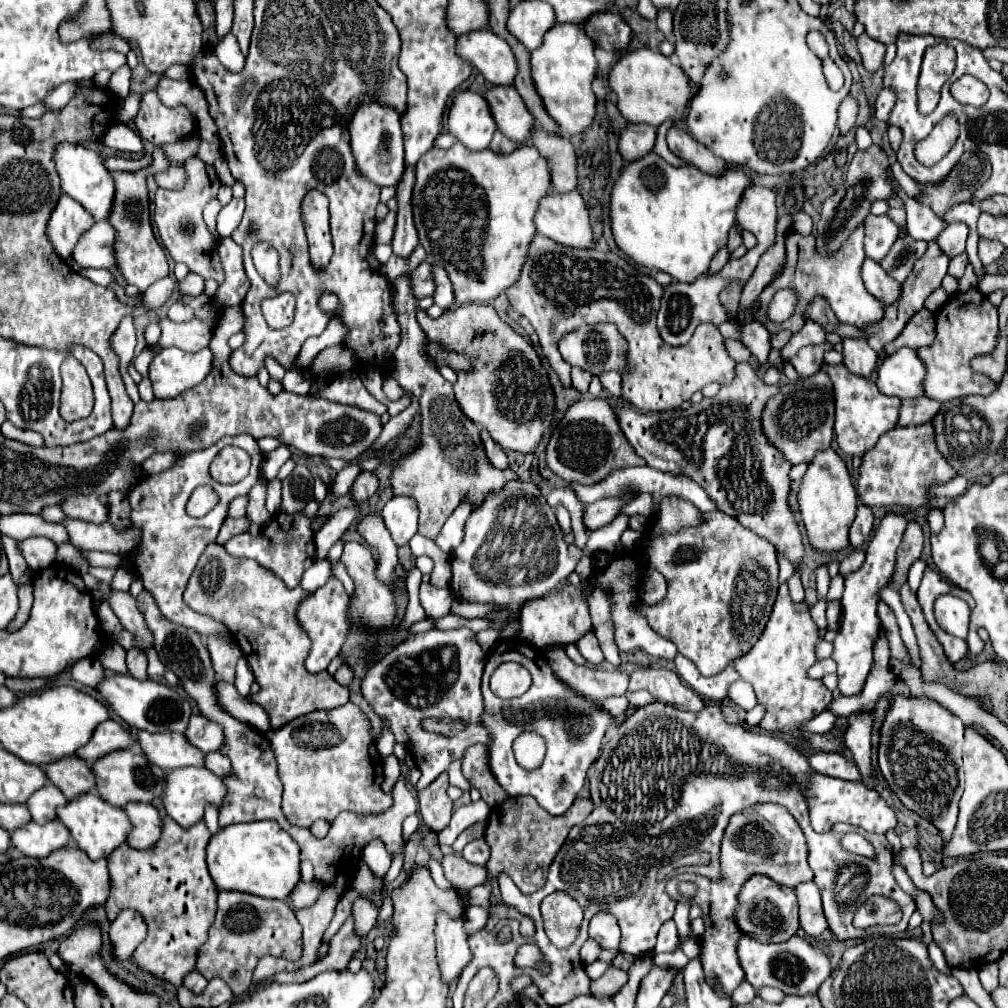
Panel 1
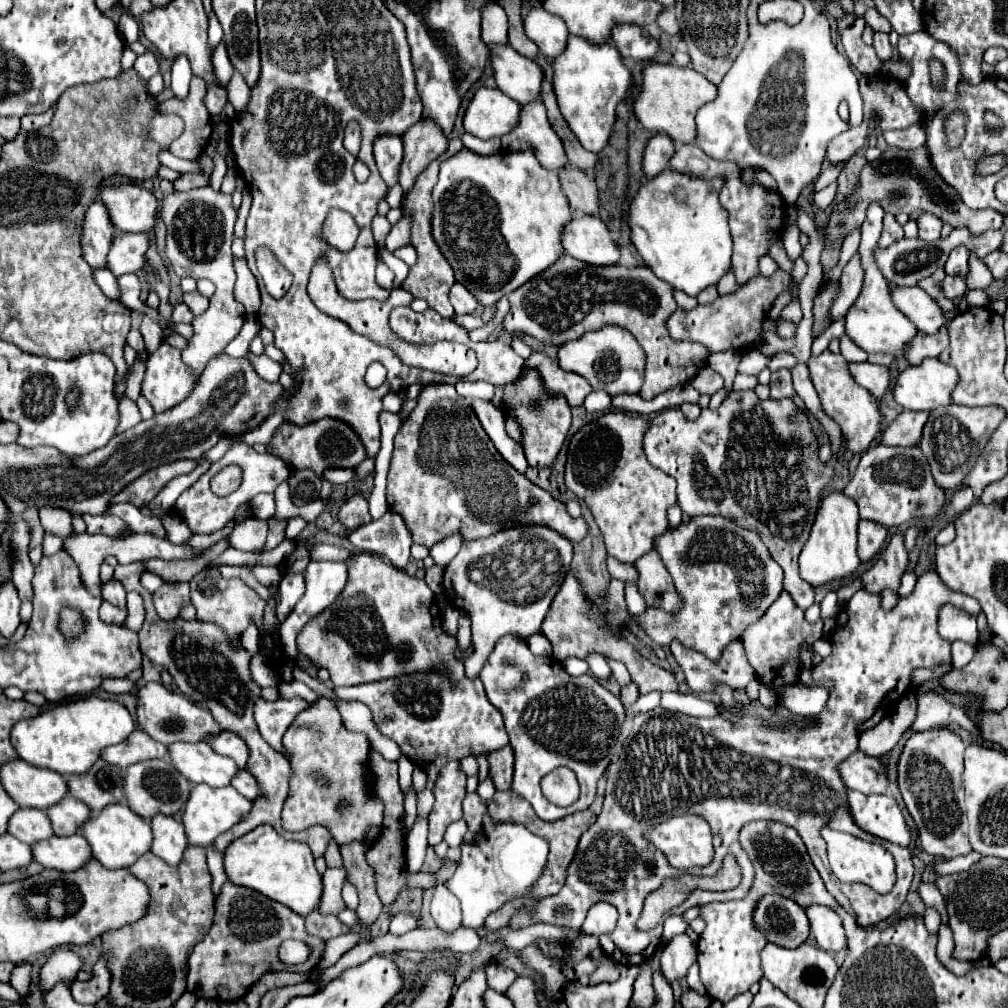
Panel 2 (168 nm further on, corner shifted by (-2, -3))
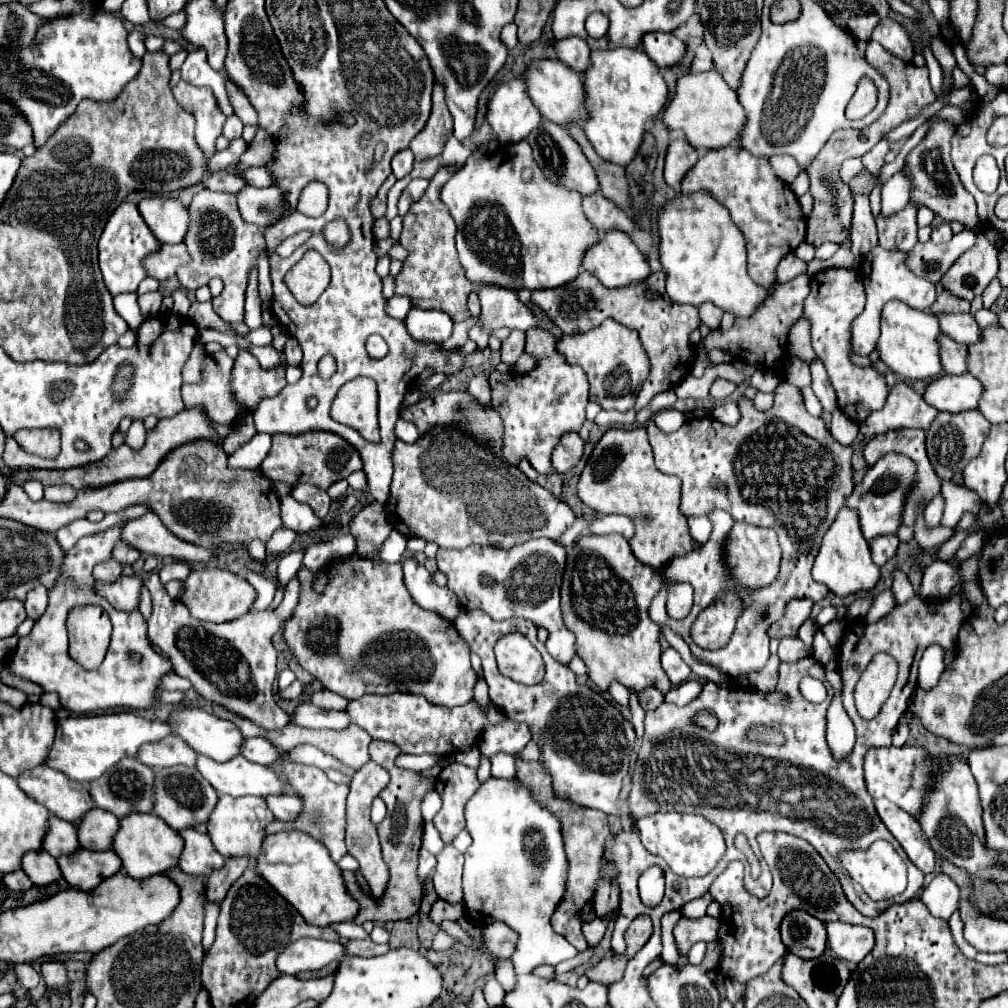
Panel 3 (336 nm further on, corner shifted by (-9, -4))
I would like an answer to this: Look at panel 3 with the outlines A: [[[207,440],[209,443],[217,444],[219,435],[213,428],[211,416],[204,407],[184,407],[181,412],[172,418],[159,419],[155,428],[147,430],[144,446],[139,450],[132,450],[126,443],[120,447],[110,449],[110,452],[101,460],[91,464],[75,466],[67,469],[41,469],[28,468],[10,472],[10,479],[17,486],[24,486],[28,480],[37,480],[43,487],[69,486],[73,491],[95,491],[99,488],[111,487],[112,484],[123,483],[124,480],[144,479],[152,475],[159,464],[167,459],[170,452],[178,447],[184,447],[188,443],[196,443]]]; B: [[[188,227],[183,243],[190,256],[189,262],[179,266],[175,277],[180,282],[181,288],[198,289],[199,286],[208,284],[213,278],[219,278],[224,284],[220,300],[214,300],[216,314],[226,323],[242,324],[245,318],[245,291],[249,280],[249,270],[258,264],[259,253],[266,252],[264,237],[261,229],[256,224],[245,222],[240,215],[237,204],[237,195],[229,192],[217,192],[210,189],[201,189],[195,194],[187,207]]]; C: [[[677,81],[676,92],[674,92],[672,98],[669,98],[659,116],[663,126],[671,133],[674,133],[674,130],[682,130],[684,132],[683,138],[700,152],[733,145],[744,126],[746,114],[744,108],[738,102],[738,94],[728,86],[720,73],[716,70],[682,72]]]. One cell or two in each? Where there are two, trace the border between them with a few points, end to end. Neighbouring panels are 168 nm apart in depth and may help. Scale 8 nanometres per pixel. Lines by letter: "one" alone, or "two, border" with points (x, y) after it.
A: one
B: one
C: one

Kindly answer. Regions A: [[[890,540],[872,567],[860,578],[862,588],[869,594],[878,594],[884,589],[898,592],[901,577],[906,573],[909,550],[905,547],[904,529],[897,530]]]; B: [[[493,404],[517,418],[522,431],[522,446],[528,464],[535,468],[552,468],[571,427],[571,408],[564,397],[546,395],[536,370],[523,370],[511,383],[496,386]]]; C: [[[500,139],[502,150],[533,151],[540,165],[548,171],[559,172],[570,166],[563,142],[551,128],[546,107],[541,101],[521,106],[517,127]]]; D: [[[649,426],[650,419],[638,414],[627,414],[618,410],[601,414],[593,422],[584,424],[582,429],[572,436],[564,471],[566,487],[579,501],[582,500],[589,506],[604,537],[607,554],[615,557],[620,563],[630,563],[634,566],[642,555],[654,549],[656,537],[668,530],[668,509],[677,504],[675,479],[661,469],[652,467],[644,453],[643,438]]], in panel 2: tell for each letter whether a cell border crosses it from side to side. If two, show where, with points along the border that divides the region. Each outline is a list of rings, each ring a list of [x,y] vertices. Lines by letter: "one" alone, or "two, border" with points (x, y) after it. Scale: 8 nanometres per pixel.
A: one
B: one
C: one
D: one

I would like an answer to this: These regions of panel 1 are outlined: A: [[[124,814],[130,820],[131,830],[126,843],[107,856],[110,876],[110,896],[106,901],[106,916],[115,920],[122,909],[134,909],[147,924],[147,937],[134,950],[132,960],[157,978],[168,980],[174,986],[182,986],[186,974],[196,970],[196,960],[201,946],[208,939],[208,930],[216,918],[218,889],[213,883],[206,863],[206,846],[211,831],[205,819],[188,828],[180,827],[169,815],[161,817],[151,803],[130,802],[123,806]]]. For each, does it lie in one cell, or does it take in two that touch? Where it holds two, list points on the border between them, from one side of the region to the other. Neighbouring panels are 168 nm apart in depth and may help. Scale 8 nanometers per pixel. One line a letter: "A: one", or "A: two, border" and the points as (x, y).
A: two, border (162, 818), (161, 834), (152, 846), (140, 849), (125, 843)

